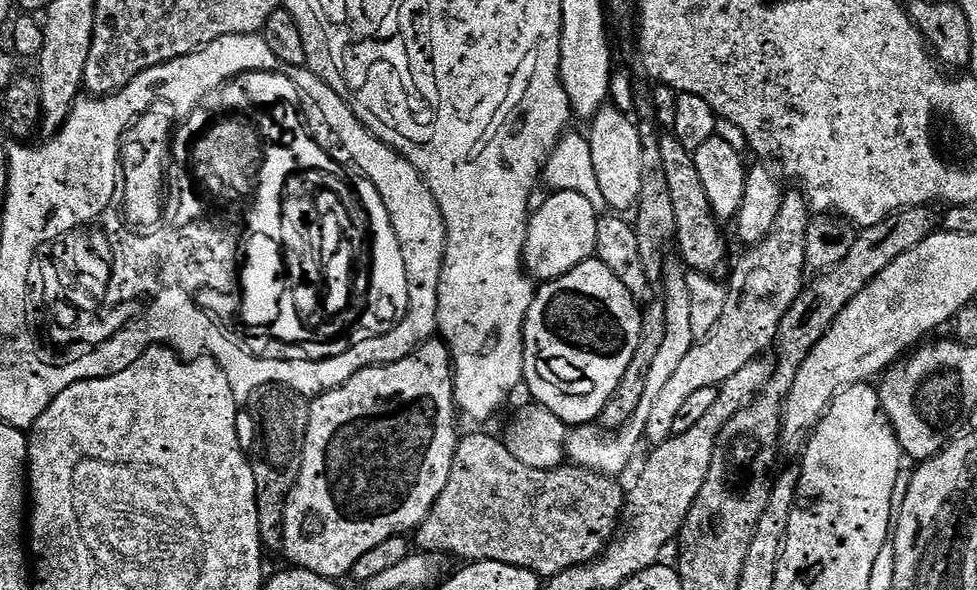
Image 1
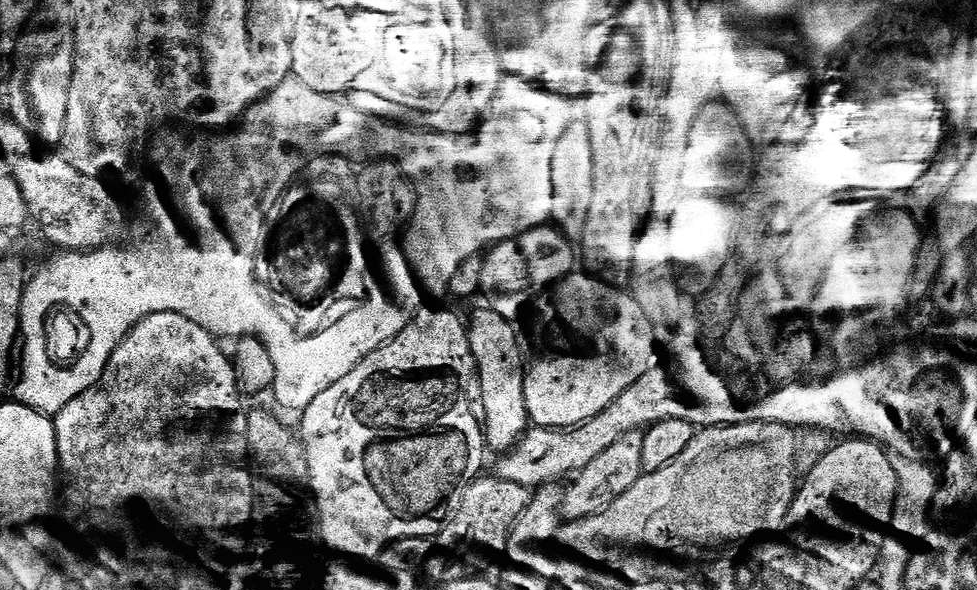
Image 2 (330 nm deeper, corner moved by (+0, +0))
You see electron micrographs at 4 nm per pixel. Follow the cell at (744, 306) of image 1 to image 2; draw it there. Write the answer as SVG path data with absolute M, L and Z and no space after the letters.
M643 431L628 432L622 438L618 438L618 442L614 442L614 446L610 446L610 450L598 454L598 458L594 458L594 462L590 462L590 466L575 473L570 480L572 485L568 489L566 487L563 489L560 498L561 517L565 521L569 521L593 516L595 512L601 512L604 505L614 498L626 494L626 490L630 490L630 486L634 486L634 482L638 482L638 478L645 473L642 466L643 441Z

